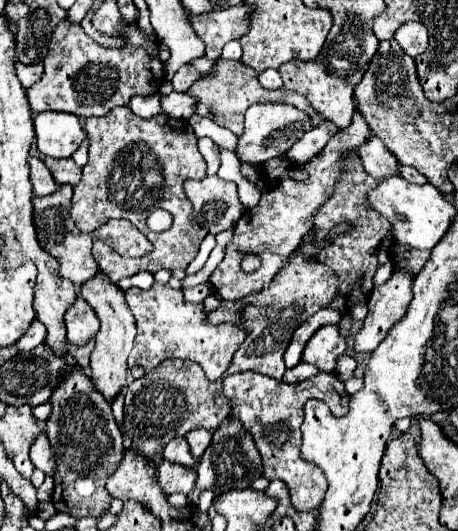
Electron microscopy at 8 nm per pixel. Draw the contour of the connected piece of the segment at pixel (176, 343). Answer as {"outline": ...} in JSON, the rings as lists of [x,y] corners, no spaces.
{"outline":[[[154,284],[150,290],[130,288],[126,292],[126,304],[136,318],[138,334],[134,338],[134,348],[128,358],[128,366],[142,366],[154,370],[166,358],[182,358],[198,362],[208,380],[218,380],[228,370],[234,352],[246,338],[246,330],[232,324],[210,324],[206,322],[206,310],[202,302],[190,304],[184,300],[180,290],[168,284]]]}

